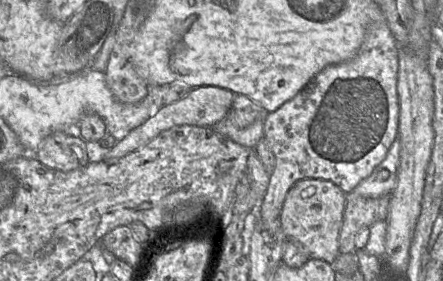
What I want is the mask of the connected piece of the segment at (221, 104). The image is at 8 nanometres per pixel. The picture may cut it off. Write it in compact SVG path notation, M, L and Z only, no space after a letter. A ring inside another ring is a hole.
M201 86L194 88L183 99L164 105L155 115L150 116L142 125L130 131L113 148L106 149L98 142L87 142L86 150L89 162L99 162L123 157L138 150L151 142L161 132L175 126L193 125L200 127L212 127L221 121L228 113L234 93L231 90L216 86Z

